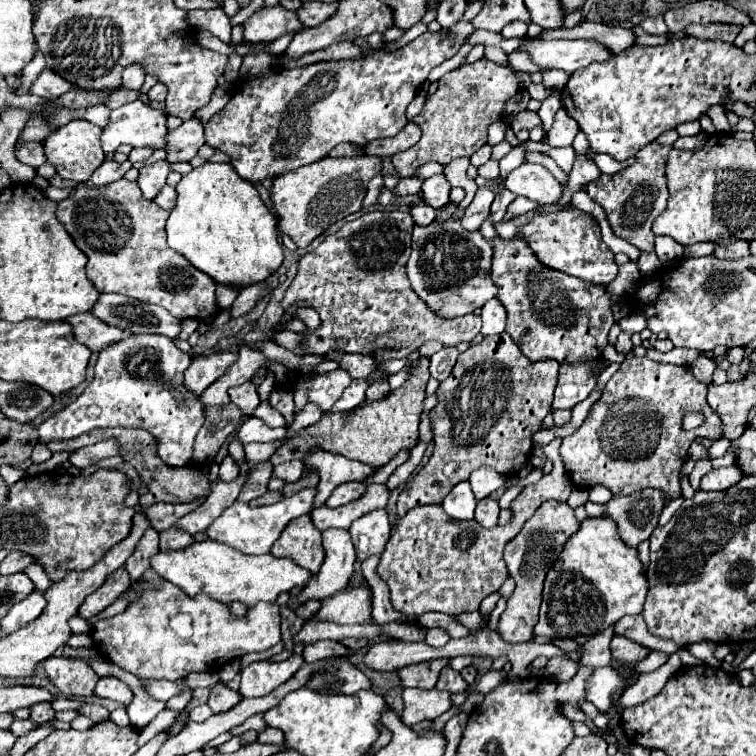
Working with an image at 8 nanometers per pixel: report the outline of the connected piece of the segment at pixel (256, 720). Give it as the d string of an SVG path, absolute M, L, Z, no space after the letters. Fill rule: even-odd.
M255 714L255 716L251 716L251 718L247 718L243 724L239 724L239 726L235 726L235 728L231 728L229 732L231 732L231 736L241 736L243 732L247 732L247 730L255 730L255 732L261 732L261 730L265 730L267 726L263 724L263 714Z

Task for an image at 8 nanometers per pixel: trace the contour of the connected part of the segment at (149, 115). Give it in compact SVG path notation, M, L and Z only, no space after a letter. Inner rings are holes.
M141 100L111 110L109 122L101 130L103 152L113 154L121 144L163 148L163 136L167 134L165 120L161 110L149 108Z

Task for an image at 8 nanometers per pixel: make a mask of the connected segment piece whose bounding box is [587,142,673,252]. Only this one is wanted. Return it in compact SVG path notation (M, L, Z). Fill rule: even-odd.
M651 142L635 154L635 162L629 168L613 174L613 176L599 174L595 180L591 180L587 184L587 194L599 206L603 206L615 236L625 238L627 242L637 246L641 252L653 252L655 234L651 230L651 224L667 208L669 192L667 192L665 164L667 164L671 150L673 150L673 146L663 146L659 142Z

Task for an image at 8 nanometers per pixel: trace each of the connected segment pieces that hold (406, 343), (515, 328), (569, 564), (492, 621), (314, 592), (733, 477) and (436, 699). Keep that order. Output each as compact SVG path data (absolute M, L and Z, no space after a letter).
M367 212L327 236L315 252L299 260L299 272L281 304L289 308L295 300L307 300L319 312L319 330L303 332L303 344L309 352L323 354L337 348L369 354L375 360L391 360L417 352L427 340L457 346L459 342L471 342L479 334L479 316L467 314L455 320L439 320L411 290L405 274L405 262L411 254L411 228L413 220L407 212Z
M495 238L493 252L493 282L499 288L497 298L507 310L507 334L531 362L557 360L559 364L595 362L603 356L609 328L615 318L611 300L601 284L587 284L575 276L547 272L531 256L523 240L509 242Z
M587 518L581 522L579 532L571 536L567 542L567 548L563 550L561 560L549 570L549 580L545 580L543 588L543 604L539 612L539 622L535 624L535 636L549 636L557 640L575 640L579 644L585 644L591 636L607 630L617 620L621 620L627 614L641 614L643 602L647 598L649 584L643 572L643 564L639 560L637 548L629 548L623 544L623 540L617 534L615 522L611 518Z
M501 597L497 603L497 606L495 609L491 612L489 615L489 622L488 622L488 627L493 630L497 631L498 629L498 621L500 615L503 613L507 605L507 600L503 597Z
M329 528L323 532L325 562L319 574L315 574L301 590L297 598L289 598L287 608L297 610L307 600L325 600L345 590L353 578L353 564L357 560L351 536L347 530Z
M735 466L715 468L701 480L701 490L719 490L719 492L723 492L723 490L729 490L731 486L735 486L737 482L741 482L741 478L743 478L743 474Z
M403 688L403 714L401 722L405 726L417 726L423 720L435 720L443 712L453 706L451 692L439 690L417 690L417 688Z

